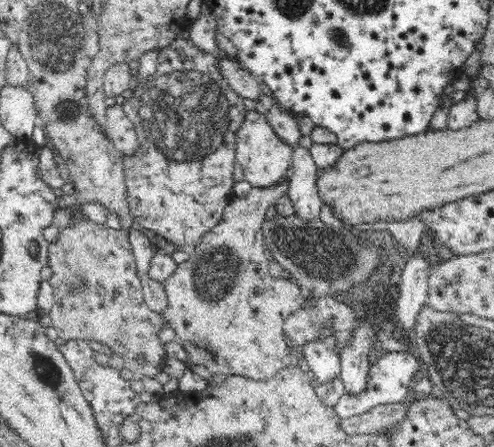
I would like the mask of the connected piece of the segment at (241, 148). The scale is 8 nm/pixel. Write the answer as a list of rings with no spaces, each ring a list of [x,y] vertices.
[[[246,111],[244,123],[235,133],[235,161],[242,165],[245,180],[252,188],[269,188],[286,183],[292,165],[292,146],[284,143],[260,112]]]

